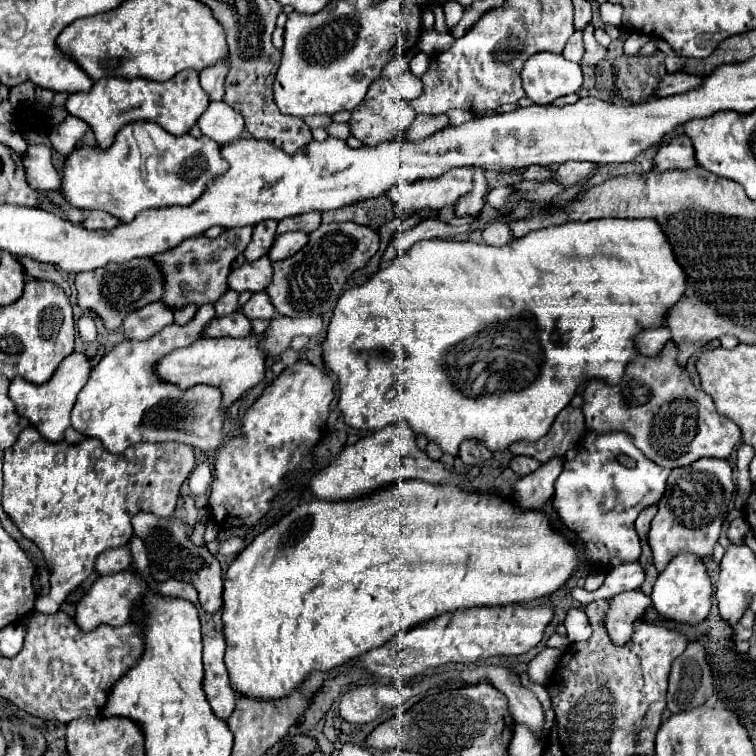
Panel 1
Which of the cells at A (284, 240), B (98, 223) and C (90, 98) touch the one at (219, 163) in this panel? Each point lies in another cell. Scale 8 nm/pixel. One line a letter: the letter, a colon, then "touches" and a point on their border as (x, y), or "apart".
A: apart
B: touches (107, 213)
C: touches (163, 128)

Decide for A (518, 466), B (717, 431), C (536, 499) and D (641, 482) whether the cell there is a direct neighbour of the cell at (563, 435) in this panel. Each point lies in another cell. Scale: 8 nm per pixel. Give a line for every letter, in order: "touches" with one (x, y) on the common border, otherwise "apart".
A: touches (528, 456)
B: touches (584, 418)
C: touches (551, 458)
D: touches (581, 438)

